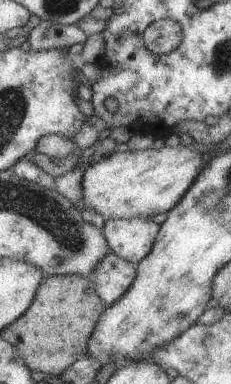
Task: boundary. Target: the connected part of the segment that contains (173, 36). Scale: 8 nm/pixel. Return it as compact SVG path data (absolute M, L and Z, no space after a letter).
M173 20L156 21L141 35L141 43L157 56L172 52L180 46L180 42L182 42L182 28Z

